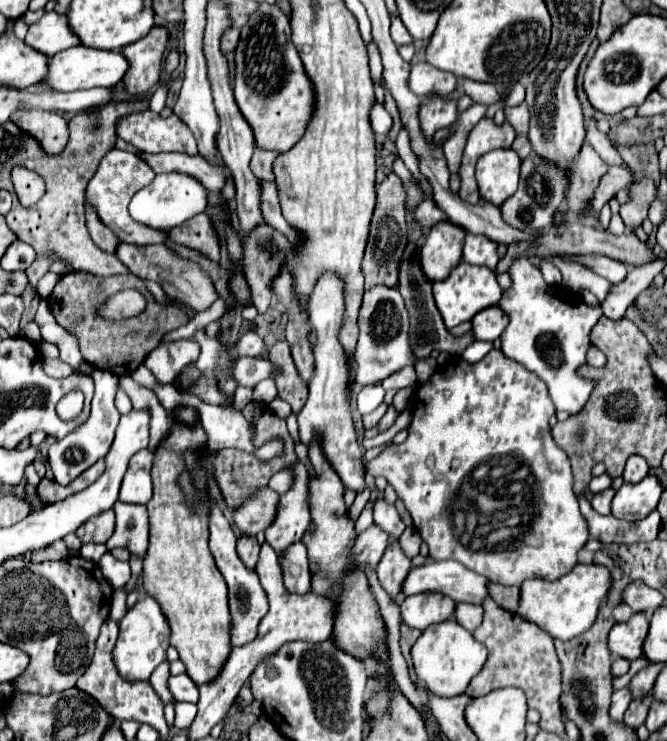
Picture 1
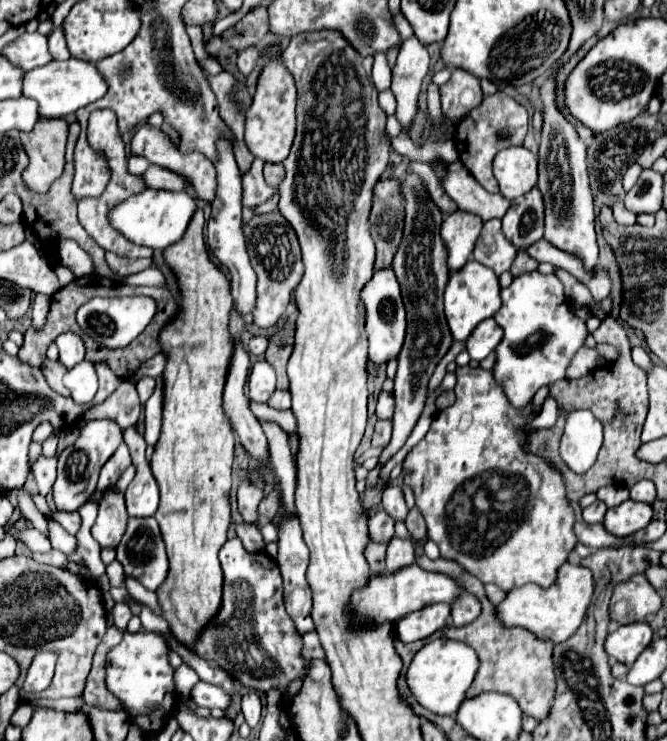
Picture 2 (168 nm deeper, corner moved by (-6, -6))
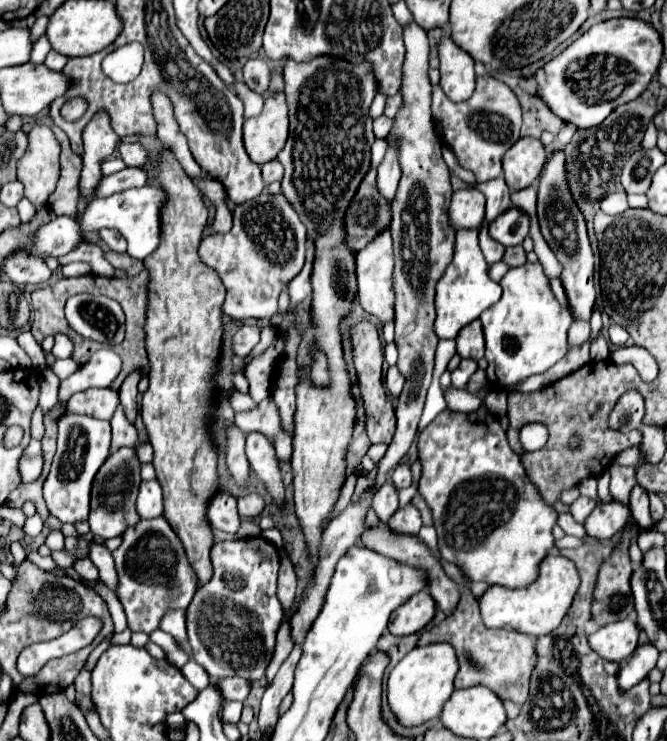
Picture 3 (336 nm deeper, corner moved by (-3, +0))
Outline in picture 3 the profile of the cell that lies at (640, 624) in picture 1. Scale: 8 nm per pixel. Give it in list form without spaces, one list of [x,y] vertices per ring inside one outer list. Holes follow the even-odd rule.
[[[626,618],[620,622],[612,622],[608,626],[602,626],[594,634],[590,634],[588,644],[604,660],[622,662],[636,650],[638,634],[640,634],[640,630],[638,630],[636,622]]]

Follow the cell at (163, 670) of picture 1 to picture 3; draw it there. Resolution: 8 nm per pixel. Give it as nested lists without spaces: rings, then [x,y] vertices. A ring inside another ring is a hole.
[[[226,700],[224,706],[222,706],[222,718],[224,722],[232,722],[236,724],[240,720],[240,712],[242,712],[242,702],[232,702],[232,700]]]

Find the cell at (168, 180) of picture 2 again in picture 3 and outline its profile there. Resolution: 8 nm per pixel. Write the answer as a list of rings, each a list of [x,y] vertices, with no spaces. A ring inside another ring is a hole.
[[[124,168],[116,174],[110,174],[110,176],[102,176],[100,184],[96,186],[96,192],[94,196],[96,198],[106,198],[106,196],[112,196],[116,192],[122,192],[126,188],[134,188],[134,186],[146,186],[148,182],[148,176],[146,172],[142,172],[140,168]]]

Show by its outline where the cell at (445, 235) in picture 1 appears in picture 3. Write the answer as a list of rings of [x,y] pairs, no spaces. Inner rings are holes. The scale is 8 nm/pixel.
[[[476,188],[456,190],[452,194],[450,204],[450,222],[456,230],[460,228],[478,228],[484,220],[484,206],[486,198]]]

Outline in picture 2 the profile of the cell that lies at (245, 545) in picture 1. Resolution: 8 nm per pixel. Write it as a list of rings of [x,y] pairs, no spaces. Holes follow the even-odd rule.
[[[237,524],[235,532],[241,538],[247,552],[263,552],[265,542],[263,542],[263,536],[261,536],[257,526],[253,526],[253,524]]]

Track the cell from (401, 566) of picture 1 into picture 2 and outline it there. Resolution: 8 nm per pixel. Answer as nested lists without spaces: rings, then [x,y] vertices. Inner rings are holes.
[[[397,536],[389,542],[387,546],[387,572],[397,572],[399,568],[405,568],[405,566],[411,566],[415,562],[415,548],[411,546],[411,542],[407,540],[399,540]]]

